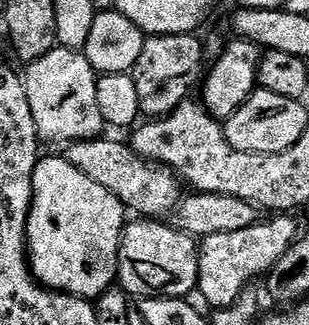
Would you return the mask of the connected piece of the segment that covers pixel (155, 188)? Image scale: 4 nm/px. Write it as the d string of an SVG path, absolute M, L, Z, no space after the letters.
M102 135L92 141L75 141L64 150L63 156L71 163L71 167L79 167L87 179L95 179L99 187L107 187L115 199L125 204L130 214L141 219L161 219L172 213L178 201L183 196L183 185L176 173L167 165L161 165L157 161L148 161L146 157L140 157L132 147L121 141L108 141L108 136Z

